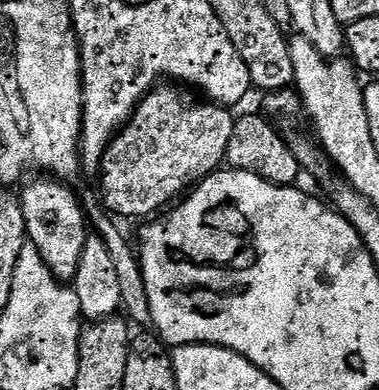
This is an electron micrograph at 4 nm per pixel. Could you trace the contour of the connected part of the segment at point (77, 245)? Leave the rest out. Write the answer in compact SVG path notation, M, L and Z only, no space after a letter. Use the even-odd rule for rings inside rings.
M34 178L20 192L27 241L40 250L40 258L52 270L57 280L73 281L76 270L80 270L80 254L84 254L84 242L88 235L88 221L80 203L80 196L70 189L69 183L57 178Z

